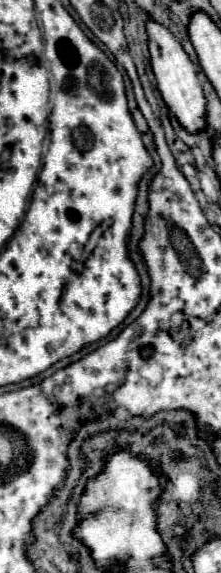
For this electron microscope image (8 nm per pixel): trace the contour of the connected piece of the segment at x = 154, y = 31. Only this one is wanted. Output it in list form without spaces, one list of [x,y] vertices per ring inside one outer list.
[[[153,17],[147,19],[145,23],[147,29],[147,45],[149,45],[149,55],[151,55],[151,67],[157,79],[157,87],[167,103],[167,107],[171,109],[171,113],[179,119],[179,123],[195,133],[199,129],[205,127],[205,97],[203,97],[203,89],[201,83],[197,79],[197,69],[191,63],[191,59],[187,57],[187,53],[183,53],[183,47],[179,45],[179,41],[175,41],[175,37],[171,37],[171,31],[167,25],[155,21]]]

